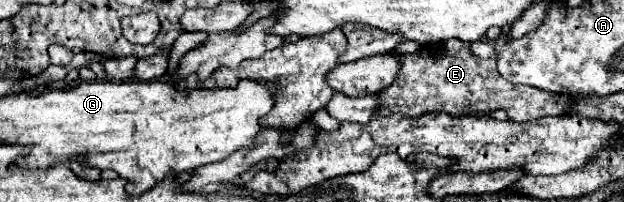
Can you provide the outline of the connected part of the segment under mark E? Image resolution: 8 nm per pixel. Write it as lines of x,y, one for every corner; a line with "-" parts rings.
460,39
422,45
418,53
398,57
402,61
400,73
390,87
380,91
378,113
382,115
402,113
406,117
416,117
430,111
444,111
454,117
488,117
492,111
504,109
512,121
534,121
544,115
566,115
574,107
574,99
568,95
552,95
548,91
536,91
536,87
516,87
500,79
496,59
474,57
468,51
468,43

